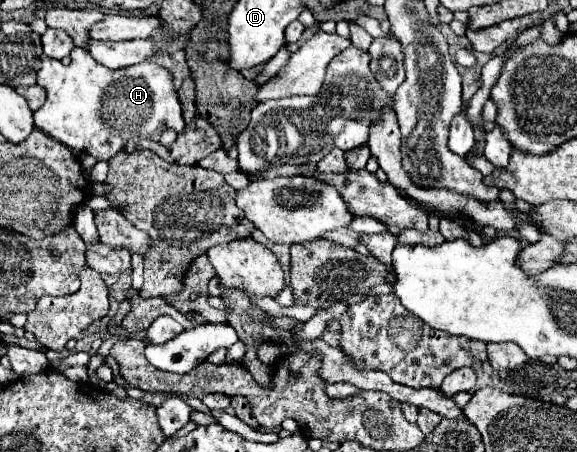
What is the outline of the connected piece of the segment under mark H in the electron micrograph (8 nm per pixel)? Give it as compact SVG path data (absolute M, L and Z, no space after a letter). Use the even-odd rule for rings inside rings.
M74 47L70 65L62 65L60 61L44 55L38 71L38 83L46 89L48 99L34 113L36 127L62 145L84 151L98 161L114 157L122 149L122 143L134 135L154 139L164 129L182 133L186 127L174 87L174 75L158 63L108 69L96 63L88 49Z

